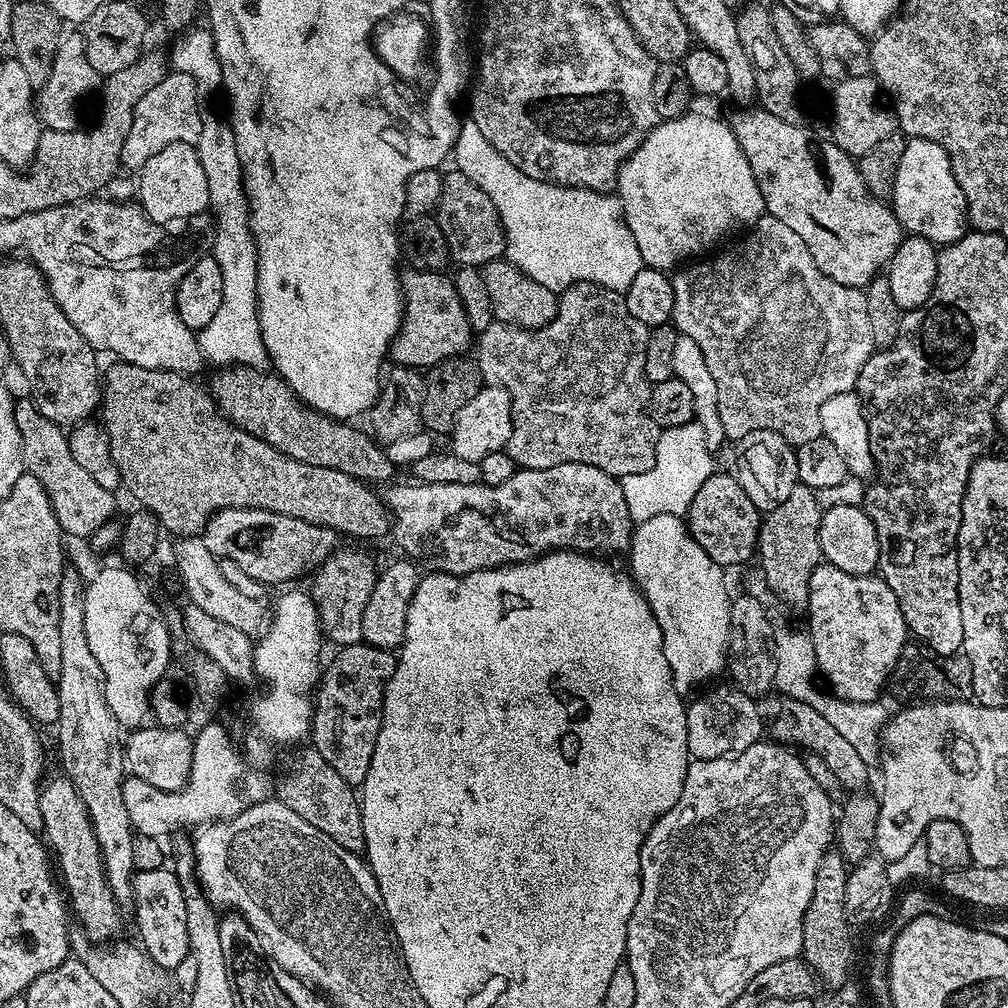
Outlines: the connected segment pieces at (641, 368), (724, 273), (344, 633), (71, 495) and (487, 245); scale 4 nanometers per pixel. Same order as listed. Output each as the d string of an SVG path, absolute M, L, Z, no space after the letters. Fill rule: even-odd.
M582 282L581 284L571 284L559 293L556 316L546 326L526 330L494 322L490 326L486 326L486 330L479 332L478 339L474 344L474 359L476 365L480 367L484 383L505 388L512 399L512 433L508 439L506 450L510 454L510 458L514 458L517 469L553 468L559 464L578 462L579 464L598 466L598 470L617 478L639 478L652 469L658 432L648 416L650 385L646 378L646 342L649 331L647 326L638 322L638 318L634 318L634 314L630 314L630 310L626 310L626 302L621 293L603 288L600 284Z
M767 214L761 216L744 238L741 244L736 244L725 252L717 251L707 258L697 259L681 267L680 276L678 274L672 276L674 310L671 323L679 335L689 336L694 338L694 342L698 342L698 350L702 350L702 358L706 358L706 366L710 366L714 386L718 386L718 414L722 414L724 434L729 441L739 442L743 436L754 430L770 430L778 433L789 444L799 446L802 442L810 442L822 435L822 418L820 417L822 402L826 402L826 398L834 398L834 394L853 391L858 382L858 374L862 372L862 366L866 366L866 362L876 348L874 334L870 334L865 293L858 288L842 286L834 282L834 278L822 274L814 258L810 258L810 250L806 250L806 242L802 242L802 238L798 238L798 234L794 234L794 230L786 226L786 222L778 222L778 218Z
M343 548L337 549L333 556L320 565L310 587L310 595L319 614L321 633L339 647L362 642L362 612L366 610L379 576L377 565L374 566L366 553L354 548Z
M28 398L16 400L14 422L18 422L18 434L22 438L25 469L42 482L42 490L46 490L46 498L50 498L50 506L54 506L54 514L65 537L83 537L117 515L117 497L105 487L98 486L90 474L74 462L68 445L68 432L61 425L50 422L50 418L42 415Z
M458 170L443 173L442 198L435 210L435 218L446 238L448 255L457 265L480 268L504 256L504 227L494 202L478 185L470 182ZM457 260L457 261L456 261Z

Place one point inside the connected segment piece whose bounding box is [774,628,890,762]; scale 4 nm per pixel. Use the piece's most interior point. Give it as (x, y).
(796, 673)

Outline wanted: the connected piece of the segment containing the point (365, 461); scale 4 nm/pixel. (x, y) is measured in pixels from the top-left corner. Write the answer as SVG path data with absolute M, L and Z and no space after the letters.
M224 366L213 372L210 395L220 413L234 426L246 430L246 434L254 434L254 438L274 446L274 450L310 466L342 470L342 474L350 474L369 486L387 485L398 472L387 451L367 431L359 432L351 428L351 423L315 412L297 399L279 376L239 366Z

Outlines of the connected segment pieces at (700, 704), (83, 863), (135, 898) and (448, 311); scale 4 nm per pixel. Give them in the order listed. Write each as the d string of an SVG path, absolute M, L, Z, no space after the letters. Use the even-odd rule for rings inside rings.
M712 688L704 692L693 704L687 705L686 746L692 760L713 760L730 757L750 746L761 743L766 732L766 720L760 717L760 708L753 697L741 688Z
M63 774L45 779L40 790L40 822L46 844L54 853L58 872L64 875L62 888L70 903L70 912L85 936L93 942L112 942L120 932L121 905L116 903L114 894L106 882L106 870L102 862L102 850L90 822L90 814L72 785ZM56 851L56 852L55 852ZM57 860L57 861L56 861ZM60 863L60 868L59 864Z
M168 866L137 871L132 877L131 907L136 908L136 932L149 960L161 970L176 969L178 962L190 955L190 934L186 930L186 898L175 871Z
M409 267L407 271L401 277L404 317L392 339L391 363L393 360L404 368L427 370L444 360L465 355L473 347L474 333L458 298L455 279L444 272L423 272L420 268Z

